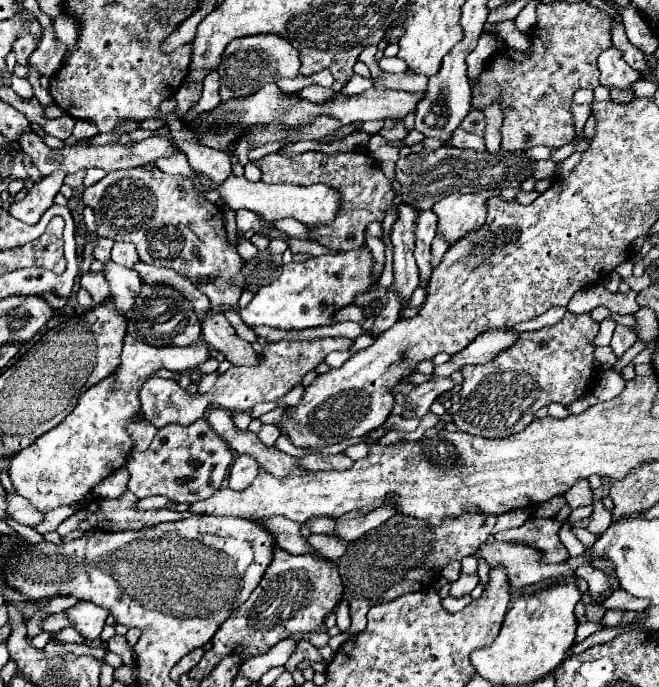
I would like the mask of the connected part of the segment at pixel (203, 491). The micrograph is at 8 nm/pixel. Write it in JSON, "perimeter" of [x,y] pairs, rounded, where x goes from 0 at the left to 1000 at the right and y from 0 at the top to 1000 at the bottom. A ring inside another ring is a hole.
{"perimeter":[[[299,610],[290,619],[250,619],[235,633],[229,651],[217,659],[199,659],[193,683],[199,689],[196,715],[217,726],[250,721],[272,732],[296,732],[320,723],[344,694],[354,656],[320,627],[314,610]]]}

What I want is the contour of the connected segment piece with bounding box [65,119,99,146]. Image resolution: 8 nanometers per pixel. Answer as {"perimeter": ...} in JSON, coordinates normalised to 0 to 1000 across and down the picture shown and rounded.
{"perimeter":[[[118,173],[111,186],[109,197],[99,204],[99,208],[100,211],[108,213],[115,207],[115,204],[138,201],[149,194],[149,188],[144,180],[138,179],[137,176],[132,178],[129,175]]]}

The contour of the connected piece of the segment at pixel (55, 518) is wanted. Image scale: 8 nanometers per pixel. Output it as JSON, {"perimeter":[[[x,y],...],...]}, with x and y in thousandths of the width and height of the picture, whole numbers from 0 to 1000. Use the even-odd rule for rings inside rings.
{"perimeter":[[[96,735],[74,744],[68,750],[65,761],[61,761],[52,770],[62,779],[71,774],[80,774],[103,753],[115,745],[112,737]]]}

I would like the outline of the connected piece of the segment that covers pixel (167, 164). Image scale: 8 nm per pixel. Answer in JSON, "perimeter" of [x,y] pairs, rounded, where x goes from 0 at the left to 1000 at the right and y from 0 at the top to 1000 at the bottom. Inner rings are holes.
{"perimeter":[[[278,221],[263,226],[263,229],[247,229],[240,231],[235,239],[244,249],[256,255],[275,253],[276,256],[287,256],[297,252],[290,246],[284,227]]]}

